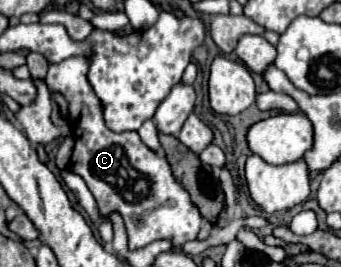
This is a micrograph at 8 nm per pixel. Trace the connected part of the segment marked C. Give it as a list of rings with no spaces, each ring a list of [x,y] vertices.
[[[73,56],[49,66],[45,78],[49,90],[61,92],[69,102],[69,126],[75,134],[73,164],[69,164],[69,170],[85,180],[103,218],[111,212],[123,216],[131,250],[143,248],[155,240],[171,240],[173,248],[179,250],[185,242],[197,238],[203,220],[201,214],[197,214],[197,208],[189,202],[189,194],[185,194],[181,184],[173,178],[165,156],[149,150],[137,132],[117,134],[105,126],[99,98],[85,78],[87,68],[85,58]]]

